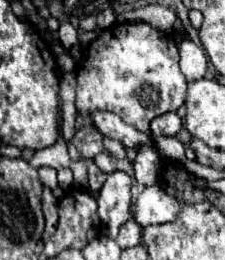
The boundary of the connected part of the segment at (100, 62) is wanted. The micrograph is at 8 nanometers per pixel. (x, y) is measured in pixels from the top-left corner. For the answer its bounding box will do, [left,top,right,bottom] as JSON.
[77,21,187,133]

